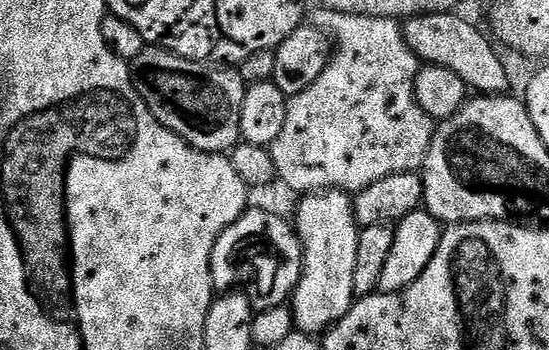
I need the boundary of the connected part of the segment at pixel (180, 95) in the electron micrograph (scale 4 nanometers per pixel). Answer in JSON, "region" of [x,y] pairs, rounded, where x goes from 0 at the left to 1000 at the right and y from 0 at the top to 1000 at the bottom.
{"region":[[[268,137],[244,166],[237,189],[237,229],[262,297],[270,297],[277,331],[284,331],[284,343],[306,363],[315,383],[326,383],[344,417],[355,417],[359,429],[377,429],[381,440],[412,440],[434,414],[441,389],[437,306],[444,300],[452,240],[434,214],[432,197],[353,177],[346,166],[315,154],[311,143]]]}

